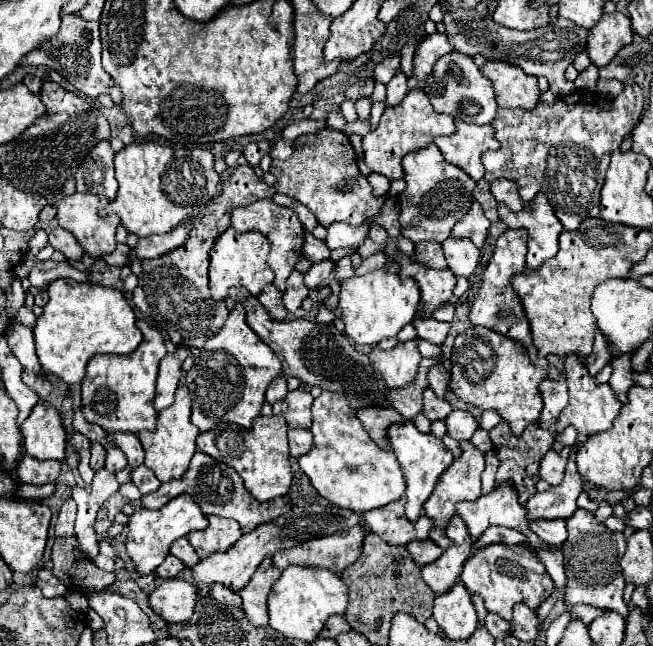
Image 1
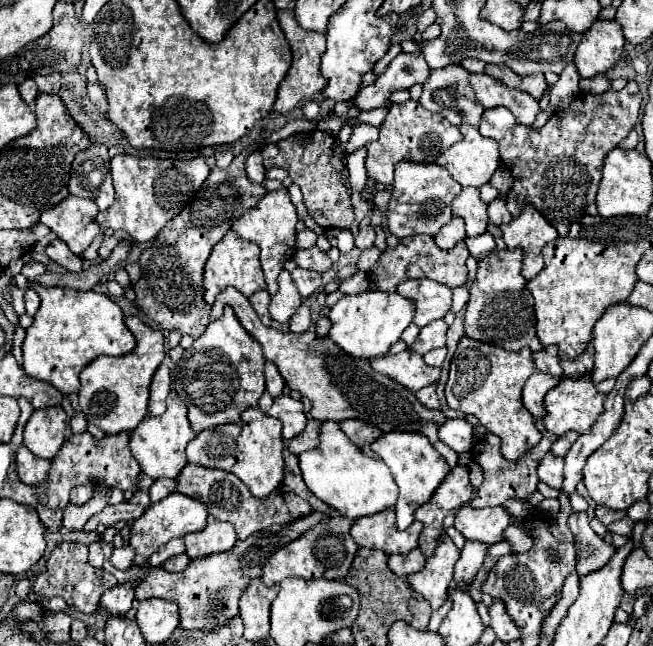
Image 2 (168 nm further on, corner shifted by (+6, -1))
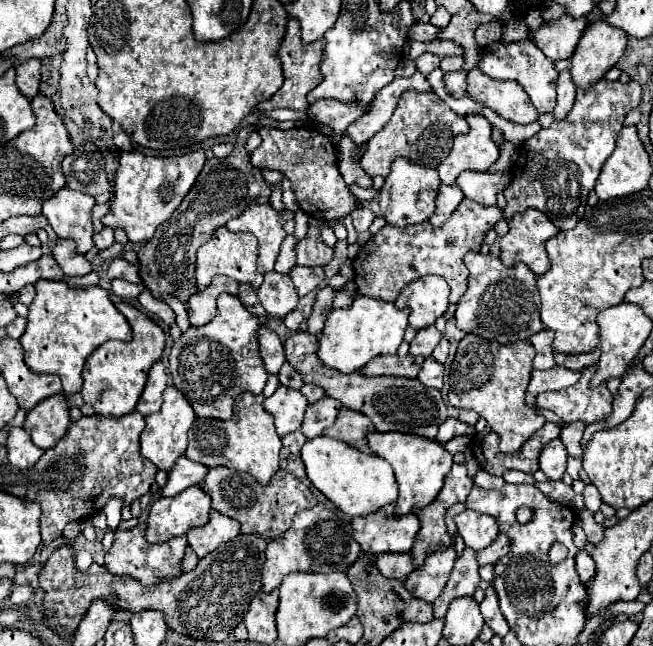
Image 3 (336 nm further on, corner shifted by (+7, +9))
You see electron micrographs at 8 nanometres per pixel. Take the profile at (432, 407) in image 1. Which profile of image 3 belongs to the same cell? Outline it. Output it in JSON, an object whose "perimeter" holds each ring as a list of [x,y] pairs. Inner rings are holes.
{"perimeter":[[[426,358],[424,360],[424,368],[420,370],[418,374],[418,380],[424,384],[424,386],[432,386],[432,388],[442,388],[442,364],[438,364],[434,358]]]}

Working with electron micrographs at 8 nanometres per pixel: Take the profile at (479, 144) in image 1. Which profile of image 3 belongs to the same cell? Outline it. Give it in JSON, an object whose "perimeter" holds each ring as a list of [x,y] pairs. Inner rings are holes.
{"perimeter":[[[466,114],[466,120],[470,124],[470,132],[454,138],[448,158],[438,166],[438,174],[444,184],[454,184],[458,174],[464,170],[486,172],[500,154],[492,142],[490,122],[482,114]]]}

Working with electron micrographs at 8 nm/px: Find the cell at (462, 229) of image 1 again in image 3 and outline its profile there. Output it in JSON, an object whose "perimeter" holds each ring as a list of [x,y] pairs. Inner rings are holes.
{"perimeter":[[[464,172],[458,176],[456,186],[460,186],[466,198],[472,198],[482,206],[494,206],[496,194],[504,190],[510,184],[510,180],[512,176],[508,172]]]}

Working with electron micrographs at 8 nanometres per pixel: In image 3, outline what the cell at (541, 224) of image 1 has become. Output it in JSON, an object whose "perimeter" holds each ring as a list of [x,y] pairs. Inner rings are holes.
{"perimeter":[[[528,208],[524,214],[514,214],[508,224],[508,234],[500,238],[502,262],[506,266],[524,262],[536,276],[544,274],[550,268],[544,242],[558,234],[556,226],[548,222],[548,216],[544,212],[534,208]]]}

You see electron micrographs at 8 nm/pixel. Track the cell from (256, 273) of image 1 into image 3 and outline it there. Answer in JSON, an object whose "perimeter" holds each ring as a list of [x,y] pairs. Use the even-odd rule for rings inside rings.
{"perimeter":[[[226,226],[216,228],[212,238],[198,250],[198,260],[196,260],[198,290],[208,288],[212,278],[218,274],[226,274],[238,282],[248,282],[254,288],[258,288],[264,276],[256,270],[256,258],[258,258],[258,242],[252,234],[234,234]]]}

